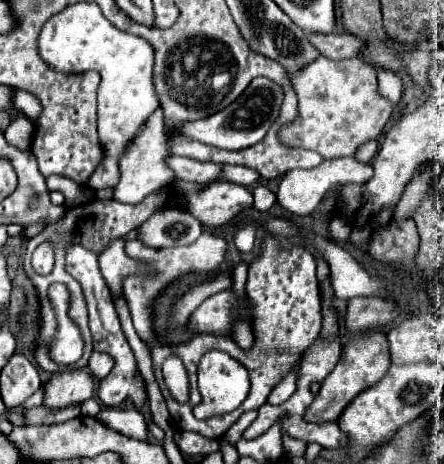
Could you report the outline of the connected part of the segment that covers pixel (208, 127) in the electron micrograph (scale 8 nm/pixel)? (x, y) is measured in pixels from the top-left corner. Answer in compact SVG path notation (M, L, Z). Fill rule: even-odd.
M255 79L249 83L249 87L243 91L243 95L237 101L233 101L229 107L225 107L223 111L219 111L211 117L185 123L181 127L181 133L195 141L215 145L219 149L239 151L239 149L251 147L261 141L271 129L271 125L277 121L283 97L285 97L285 93L283 93L281 85L267 81L267 79Z

